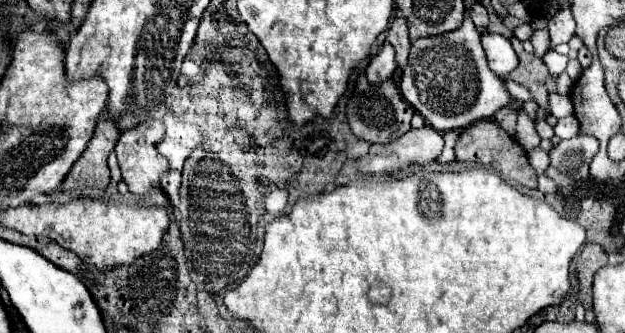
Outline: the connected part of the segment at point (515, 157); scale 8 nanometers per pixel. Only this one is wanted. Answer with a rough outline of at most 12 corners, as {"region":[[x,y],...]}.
{"region":[[483,119],[463,129],[455,159],[537,189],[527,153]]}

